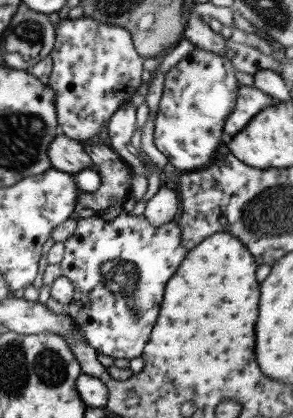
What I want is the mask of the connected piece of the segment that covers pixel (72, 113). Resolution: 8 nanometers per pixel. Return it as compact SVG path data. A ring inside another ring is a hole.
M81 16L77 19L65 17L57 22L54 30L53 47L49 54L52 66L45 81L54 95L58 127L68 138L80 142L88 141L94 134L98 134L100 127L108 122L117 108L131 102L134 92L141 84L142 57L132 46L131 34L119 26L96 22L91 18Z

